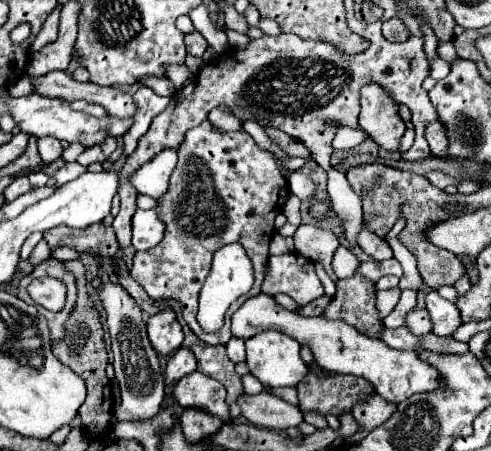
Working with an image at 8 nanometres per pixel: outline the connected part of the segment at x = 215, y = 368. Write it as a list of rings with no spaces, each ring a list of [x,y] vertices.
[[[181,325],[183,333],[185,333],[185,341],[183,347],[191,349],[197,357],[197,371],[217,379],[219,383],[225,385],[227,389],[227,405],[231,409],[231,419],[237,419],[241,415],[239,405],[237,405],[237,397],[243,393],[243,385],[239,383],[239,375],[235,373],[235,365],[231,363],[231,359],[227,359],[225,347],[221,345],[207,345],[203,343],[199,337],[193,335],[193,331],[189,329],[189,325]]]

